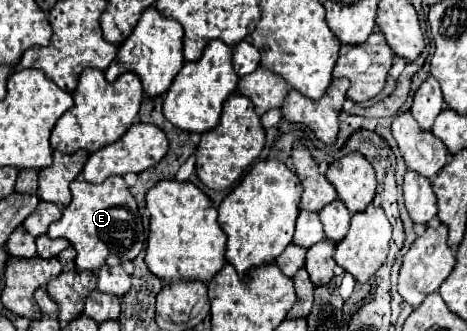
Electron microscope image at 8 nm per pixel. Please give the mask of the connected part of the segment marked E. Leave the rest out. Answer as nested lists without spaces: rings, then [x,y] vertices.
[[[111,175],[105,183],[85,183],[85,179],[71,181],[71,203],[63,209],[61,219],[49,225],[47,235],[65,237],[77,251],[77,269],[95,271],[103,263],[119,265],[121,261],[135,259],[143,249],[143,223],[137,211],[137,203],[125,185],[121,175]]]

